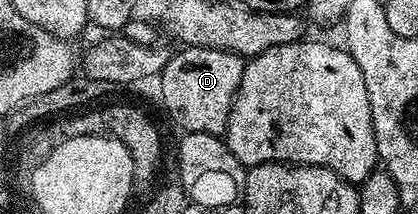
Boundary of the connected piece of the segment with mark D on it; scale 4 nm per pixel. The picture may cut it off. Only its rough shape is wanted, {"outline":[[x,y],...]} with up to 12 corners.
{"outline":[[188,46],[160,75],[187,134],[225,135],[247,59]]}

